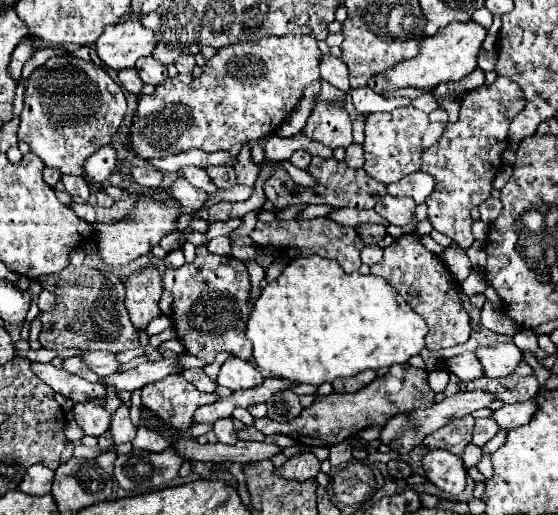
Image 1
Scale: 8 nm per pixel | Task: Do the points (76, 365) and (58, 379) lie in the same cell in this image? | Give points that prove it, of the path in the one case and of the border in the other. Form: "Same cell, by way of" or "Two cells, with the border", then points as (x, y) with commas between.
Two cells, with the border (63, 369), (67, 370), (68, 372), (71, 372), (72, 374), (81, 376), (84, 380), (88, 380), (89, 382), (99, 382)

